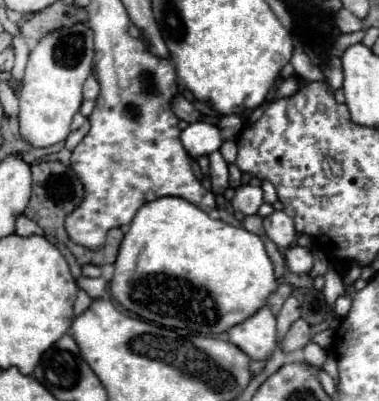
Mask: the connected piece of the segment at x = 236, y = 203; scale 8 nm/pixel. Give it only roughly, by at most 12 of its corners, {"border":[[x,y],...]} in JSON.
{"border":[[238,187],[232,207],[244,215],[254,215],[262,203],[262,189]]}

